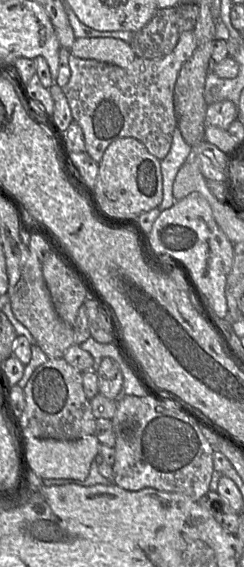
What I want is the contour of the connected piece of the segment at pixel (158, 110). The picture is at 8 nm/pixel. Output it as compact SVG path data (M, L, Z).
M186 31L180 35L176 47L170 54L160 59L136 57L126 68L70 55L68 62L71 74L62 92L69 104L73 120L82 129L84 152L99 163L109 144L119 138L132 137L143 143L148 152L157 159L165 158L171 147L173 132L177 128L173 102L175 82L181 67L193 55L196 47L194 31Z

